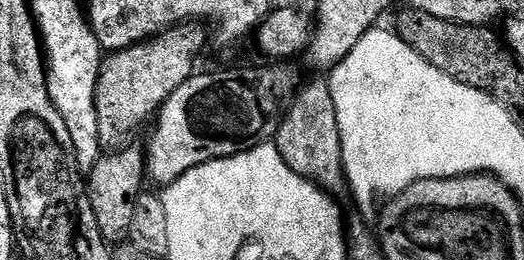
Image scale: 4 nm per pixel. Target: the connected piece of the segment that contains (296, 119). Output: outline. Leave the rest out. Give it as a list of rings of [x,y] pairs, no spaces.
[[[328,81],[309,82],[298,89],[289,103],[285,117],[275,135],[277,151],[296,174],[309,182],[314,182],[326,192],[345,190],[345,165],[341,155],[341,133],[339,116],[335,112],[335,100],[331,100],[331,88]]]

